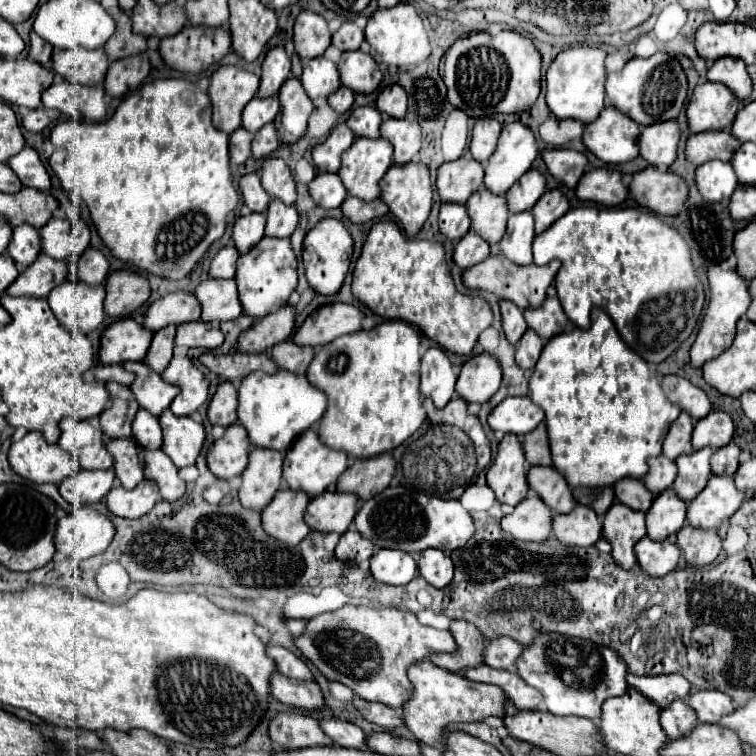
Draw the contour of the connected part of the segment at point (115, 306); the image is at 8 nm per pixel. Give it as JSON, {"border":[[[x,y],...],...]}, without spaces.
{"border":[[[113,271],[105,279],[105,313],[127,317],[149,299],[149,283],[133,271]]]}

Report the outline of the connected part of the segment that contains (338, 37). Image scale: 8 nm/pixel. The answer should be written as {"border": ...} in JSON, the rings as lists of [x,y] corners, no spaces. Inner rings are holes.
{"border":[[[345,21],[333,35],[333,45],[339,51],[355,51],[359,49],[359,45],[363,43],[365,35],[363,31],[353,23],[353,21]]]}

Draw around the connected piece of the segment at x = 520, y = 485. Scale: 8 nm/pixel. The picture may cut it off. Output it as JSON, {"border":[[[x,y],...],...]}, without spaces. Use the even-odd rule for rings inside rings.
{"border":[[[505,435],[487,471],[487,485],[495,491],[501,503],[515,507],[525,499],[525,493],[529,489],[525,473],[527,473],[527,461],[519,437]]]}

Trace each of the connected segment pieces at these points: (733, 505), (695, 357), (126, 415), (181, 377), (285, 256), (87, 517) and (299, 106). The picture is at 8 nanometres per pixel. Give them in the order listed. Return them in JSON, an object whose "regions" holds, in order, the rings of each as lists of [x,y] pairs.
{"regions":[[[[711,475],[705,489],[689,503],[687,523],[695,529],[717,529],[743,503],[743,493],[737,491],[733,477]]],[[[711,265],[707,269],[707,279],[709,279],[711,297],[709,297],[709,305],[705,309],[697,339],[691,345],[691,365],[693,367],[703,367],[705,361],[715,359],[725,349],[729,349],[729,345],[733,343],[733,337],[735,337],[735,323],[745,315],[745,311],[751,305],[751,297],[749,297],[749,291],[747,291],[747,281],[737,277],[737,273],[733,269],[725,271],[719,265]]],[[[107,383],[107,391],[111,397],[111,405],[99,415],[103,435],[107,439],[131,437],[131,423],[135,413],[139,411],[133,393],[129,393],[129,387],[117,383]]],[[[173,357],[167,369],[161,373],[165,383],[177,385],[181,393],[173,399],[171,411],[175,415],[195,413],[209,397],[209,383],[203,373],[191,363],[189,357]]],[[[263,237],[249,253],[239,257],[235,283],[239,289],[239,301],[245,315],[259,319],[287,305],[289,295],[297,287],[297,257],[293,253],[289,239]]],[[[73,507],[57,521],[55,549],[73,559],[89,559],[103,553],[113,541],[113,523],[91,507]]],[[[287,79],[281,85],[279,103],[281,103],[281,119],[277,127],[277,137],[281,143],[293,145],[299,137],[305,135],[313,103],[307,97],[299,79]]]]}

